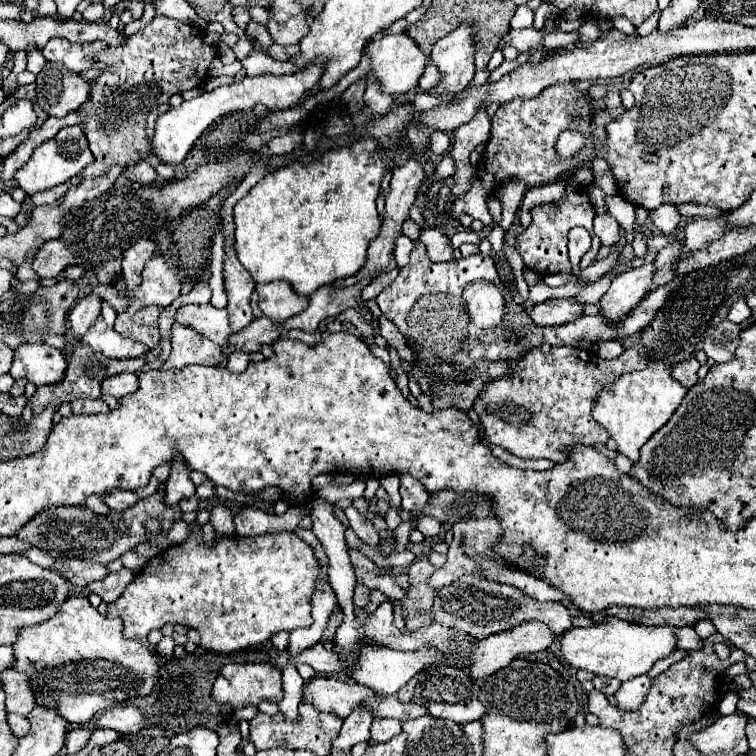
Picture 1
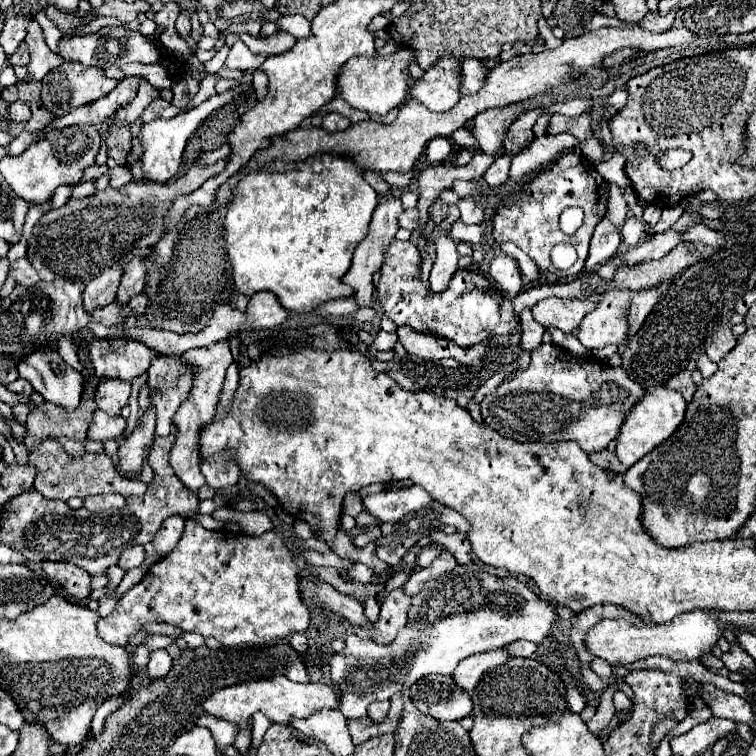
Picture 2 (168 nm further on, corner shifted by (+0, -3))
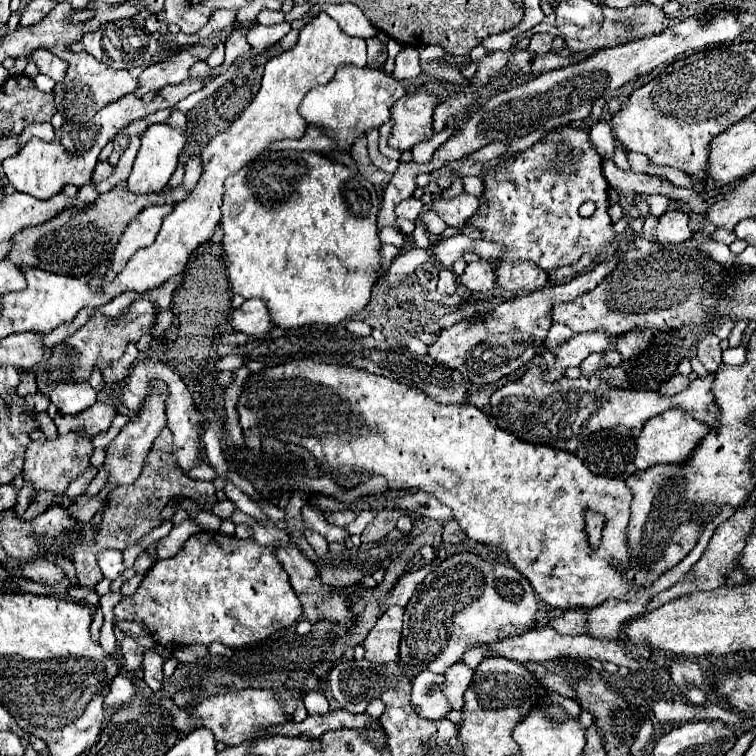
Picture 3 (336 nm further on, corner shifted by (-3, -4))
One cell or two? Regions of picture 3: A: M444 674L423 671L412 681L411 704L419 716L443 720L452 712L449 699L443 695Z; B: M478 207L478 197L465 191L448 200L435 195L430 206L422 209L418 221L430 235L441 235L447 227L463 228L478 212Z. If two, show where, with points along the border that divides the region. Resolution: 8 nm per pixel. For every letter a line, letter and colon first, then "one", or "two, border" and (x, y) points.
A: one
B: two, border (427, 207), (432, 209), (447, 226)

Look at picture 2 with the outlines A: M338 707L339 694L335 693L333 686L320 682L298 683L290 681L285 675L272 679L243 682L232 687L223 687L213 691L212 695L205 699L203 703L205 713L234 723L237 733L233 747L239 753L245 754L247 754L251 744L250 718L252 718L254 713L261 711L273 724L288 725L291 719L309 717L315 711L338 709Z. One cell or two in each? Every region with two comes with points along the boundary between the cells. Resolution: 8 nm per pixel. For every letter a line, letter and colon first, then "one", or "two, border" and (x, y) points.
A: one

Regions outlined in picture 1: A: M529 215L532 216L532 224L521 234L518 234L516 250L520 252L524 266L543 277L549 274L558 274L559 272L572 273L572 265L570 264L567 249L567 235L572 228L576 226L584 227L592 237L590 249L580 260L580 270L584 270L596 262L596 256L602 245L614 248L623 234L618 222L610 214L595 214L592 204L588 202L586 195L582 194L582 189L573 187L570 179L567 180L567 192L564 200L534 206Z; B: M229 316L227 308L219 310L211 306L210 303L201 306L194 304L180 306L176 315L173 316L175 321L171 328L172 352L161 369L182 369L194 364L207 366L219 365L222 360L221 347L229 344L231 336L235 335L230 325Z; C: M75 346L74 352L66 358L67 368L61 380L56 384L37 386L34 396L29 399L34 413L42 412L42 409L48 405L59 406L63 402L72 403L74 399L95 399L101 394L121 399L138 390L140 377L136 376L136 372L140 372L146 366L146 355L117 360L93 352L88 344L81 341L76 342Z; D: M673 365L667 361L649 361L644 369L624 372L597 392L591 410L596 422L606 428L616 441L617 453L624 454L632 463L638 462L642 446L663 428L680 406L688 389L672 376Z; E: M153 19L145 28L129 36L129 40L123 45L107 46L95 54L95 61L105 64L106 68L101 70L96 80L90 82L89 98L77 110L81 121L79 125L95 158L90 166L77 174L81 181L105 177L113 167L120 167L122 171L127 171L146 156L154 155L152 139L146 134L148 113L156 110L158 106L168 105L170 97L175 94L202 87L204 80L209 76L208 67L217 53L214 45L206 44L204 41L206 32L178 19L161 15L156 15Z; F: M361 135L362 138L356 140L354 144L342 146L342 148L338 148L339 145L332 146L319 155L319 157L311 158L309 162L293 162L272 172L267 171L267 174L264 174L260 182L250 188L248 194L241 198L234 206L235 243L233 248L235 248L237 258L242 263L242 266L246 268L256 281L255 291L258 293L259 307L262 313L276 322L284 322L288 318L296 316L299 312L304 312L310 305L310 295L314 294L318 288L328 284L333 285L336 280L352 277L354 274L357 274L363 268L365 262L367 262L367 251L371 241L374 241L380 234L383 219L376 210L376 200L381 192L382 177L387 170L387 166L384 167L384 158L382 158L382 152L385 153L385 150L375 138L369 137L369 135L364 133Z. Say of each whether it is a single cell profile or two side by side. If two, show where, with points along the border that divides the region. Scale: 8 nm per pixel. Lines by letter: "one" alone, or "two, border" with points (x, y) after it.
A: two, border (596, 215), (592, 220), (592, 231), (603, 244)
B: two, border (175, 321), (178, 320), (183, 324), (193, 327), (220, 347)
C: two, border (135, 374), (123, 372), (106, 377), (100, 384), (101, 393)
D: one
E: one
F: two, border (256, 283), (284, 279), (297, 293), (309, 295)

